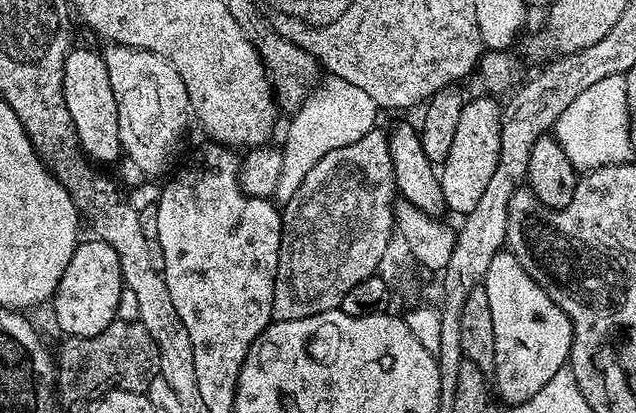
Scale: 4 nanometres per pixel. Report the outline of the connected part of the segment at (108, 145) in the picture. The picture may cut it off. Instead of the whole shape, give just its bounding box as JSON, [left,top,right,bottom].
[63,48,122,162]

